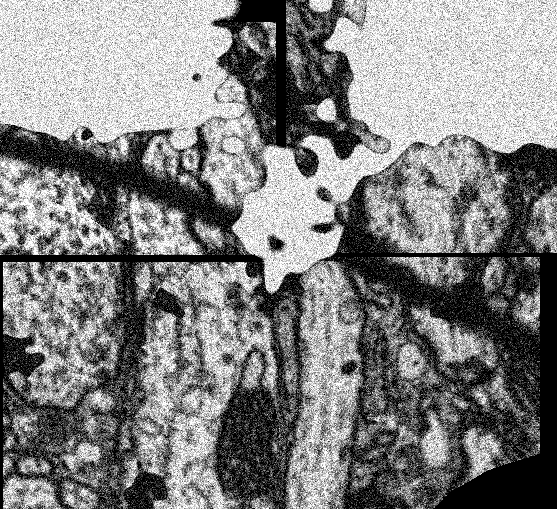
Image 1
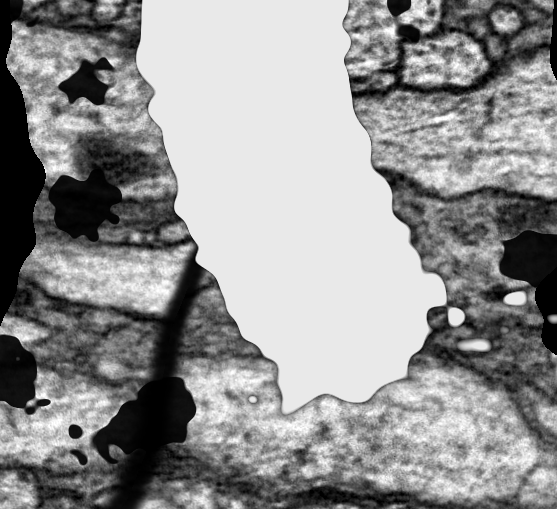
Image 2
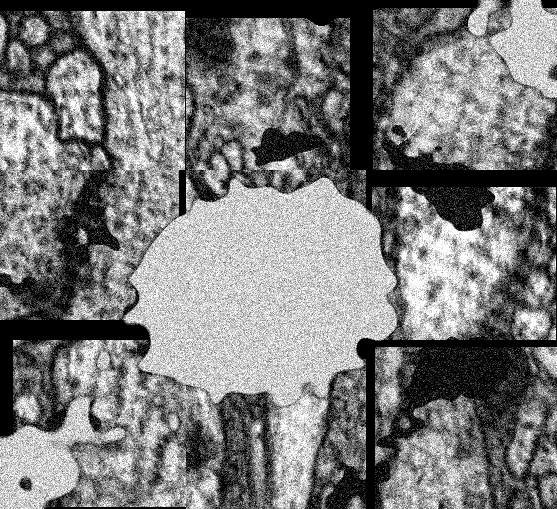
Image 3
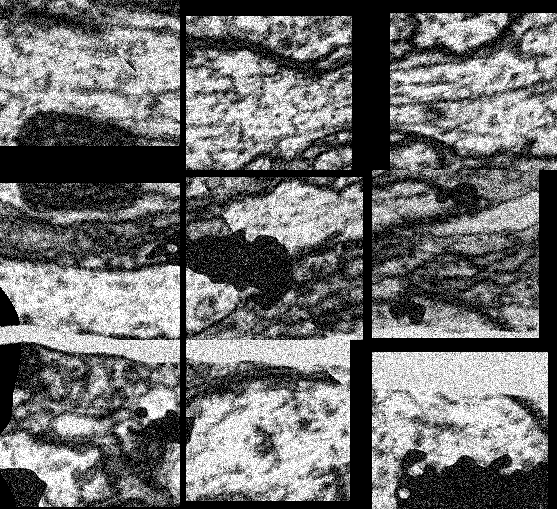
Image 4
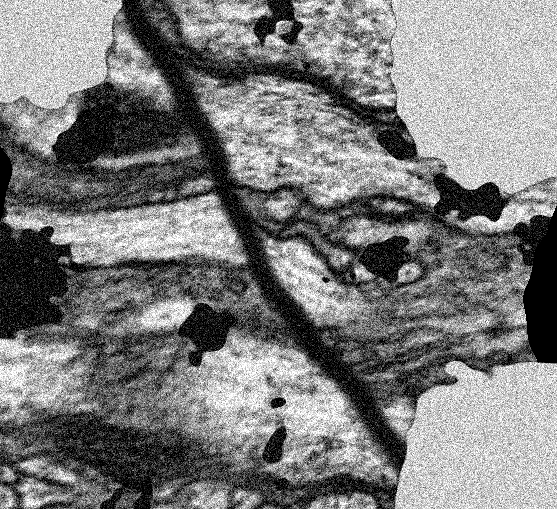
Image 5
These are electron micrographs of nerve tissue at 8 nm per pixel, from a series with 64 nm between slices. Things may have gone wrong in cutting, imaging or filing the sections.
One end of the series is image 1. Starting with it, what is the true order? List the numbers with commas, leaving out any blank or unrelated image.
1, 4, 5, 2, 3

